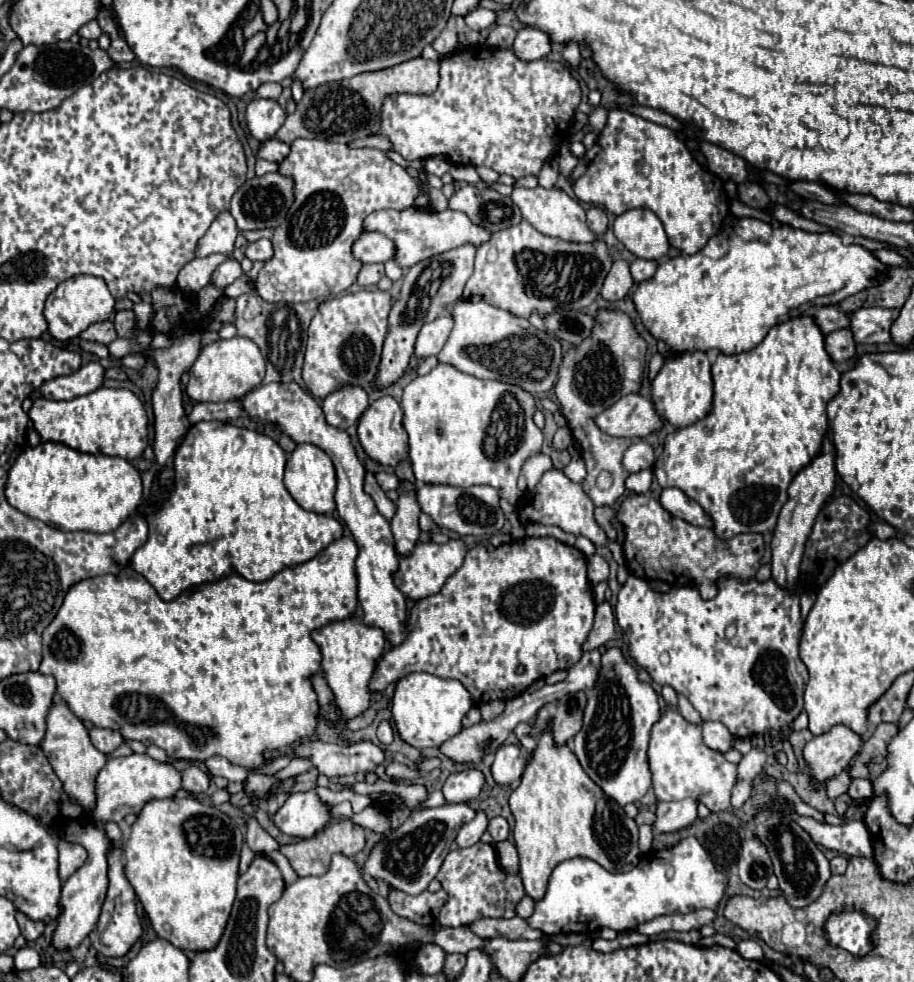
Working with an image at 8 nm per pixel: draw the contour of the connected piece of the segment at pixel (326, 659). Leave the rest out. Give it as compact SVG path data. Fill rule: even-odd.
M351 615L343 621L331 621L329 625L315 629L311 633L313 641L319 645L323 661L321 669L327 673L329 687L335 695L335 703L345 715L345 719L353 719L361 715L371 703L371 691L367 689L369 679L373 675L377 659L385 651L385 633L379 627L369 627L363 623L359 615Z

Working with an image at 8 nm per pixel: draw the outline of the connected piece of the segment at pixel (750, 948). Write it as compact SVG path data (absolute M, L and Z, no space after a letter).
M741 941L739 945L737 945L737 951L739 951L739 955L743 957L743 959L755 959L755 961L761 961L763 959L763 949L759 947L759 943L755 943L755 941Z

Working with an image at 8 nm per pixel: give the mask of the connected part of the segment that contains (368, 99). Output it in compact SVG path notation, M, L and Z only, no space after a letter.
M415 57L411 61L381 69L375 73L359 73L351 79L327 83L327 87L307 89L303 99L297 103L297 111L287 115L283 127L275 133L275 139L291 145L295 139L327 139L335 143L349 143L375 135L379 129L379 111L383 97L391 93L433 93L439 83L439 63Z

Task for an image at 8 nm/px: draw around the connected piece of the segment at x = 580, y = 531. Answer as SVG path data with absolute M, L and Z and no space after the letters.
M551 469L547 473L543 473L541 481L535 485L535 489L531 491L531 509L521 507L519 509L519 521L521 523L539 523L539 525L555 525L567 533L573 535L583 535L587 537L595 547L606 546L612 553L614 560L619 565L625 564L623 547L617 542L610 541L605 535L605 531L597 525L595 517L593 517L593 501L585 495L583 487L579 483L573 483L563 471L559 469Z

